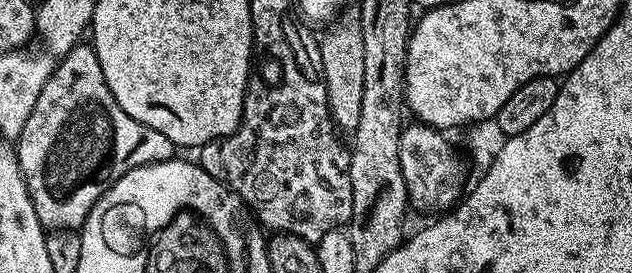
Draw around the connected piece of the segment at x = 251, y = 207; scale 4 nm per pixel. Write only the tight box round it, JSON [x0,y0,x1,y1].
[199,111,353,243]

